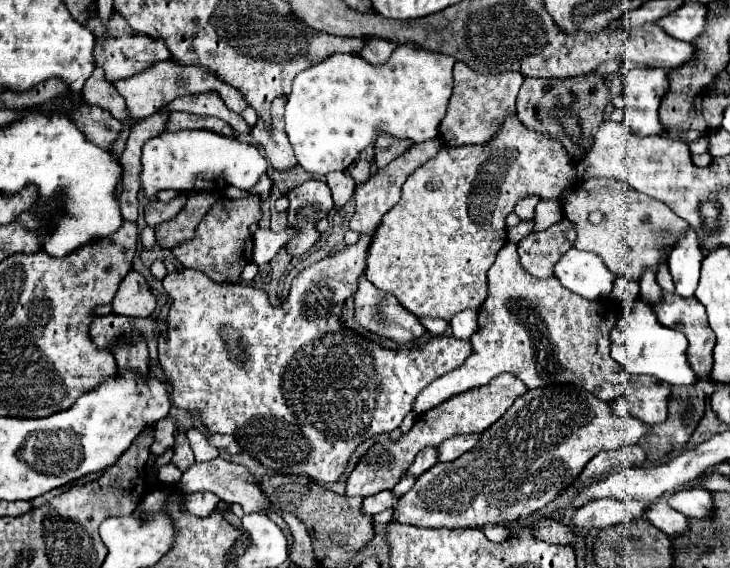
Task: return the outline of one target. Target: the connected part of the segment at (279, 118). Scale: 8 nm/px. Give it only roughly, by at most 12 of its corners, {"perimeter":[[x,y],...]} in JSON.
{"perimeter":[[286,99],[272,105],[272,125],[258,119],[252,141],[280,169],[298,165],[284,133]]}

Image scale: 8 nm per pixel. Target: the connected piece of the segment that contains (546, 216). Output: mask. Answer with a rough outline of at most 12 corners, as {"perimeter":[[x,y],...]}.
{"perimeter":[[540,199],[534,231],[544,231],[562,219],[556,199]]}

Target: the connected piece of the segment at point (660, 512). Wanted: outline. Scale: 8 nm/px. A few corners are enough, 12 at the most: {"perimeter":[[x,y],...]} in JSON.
{"perimeter":[[666,499],[650,505],[648,521],[670,537],[686,533],[688,519]]}

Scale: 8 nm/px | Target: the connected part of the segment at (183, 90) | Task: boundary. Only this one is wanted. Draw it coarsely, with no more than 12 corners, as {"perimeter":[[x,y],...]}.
{"perimeter":[[170,59],[114,81],[134,121],[176,97],[218,91],[228,109],[248,107],[206,67]]}

